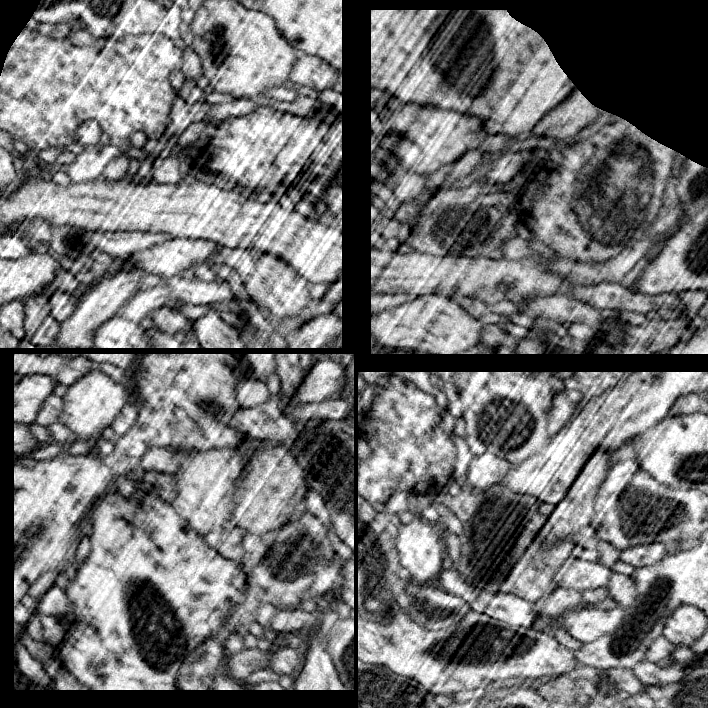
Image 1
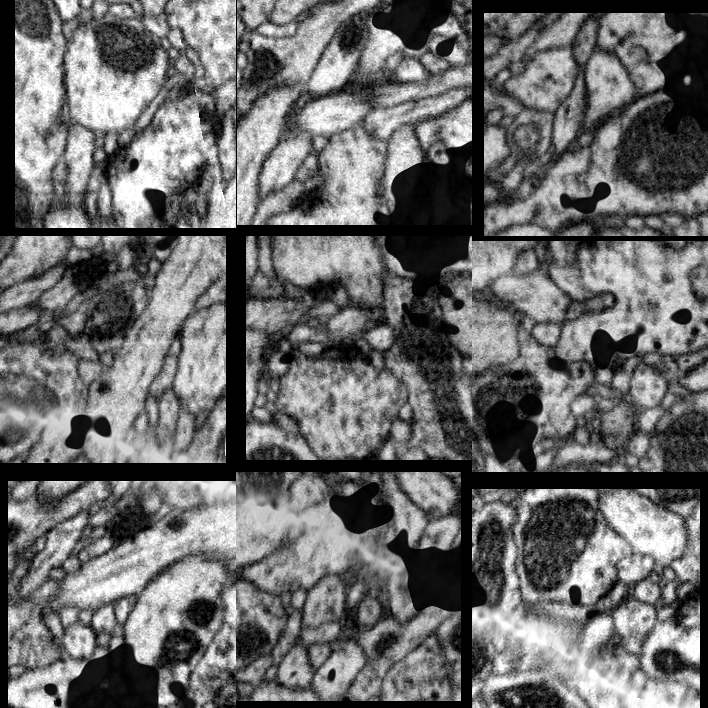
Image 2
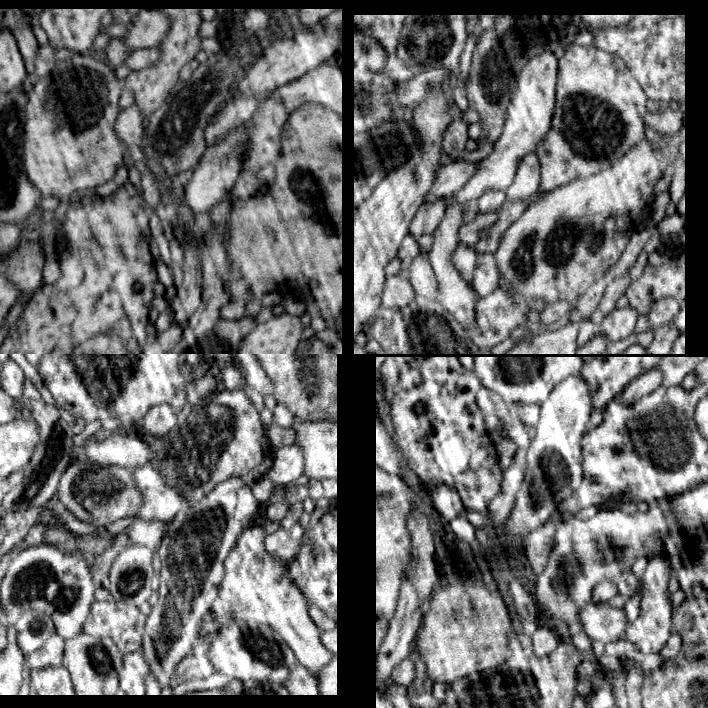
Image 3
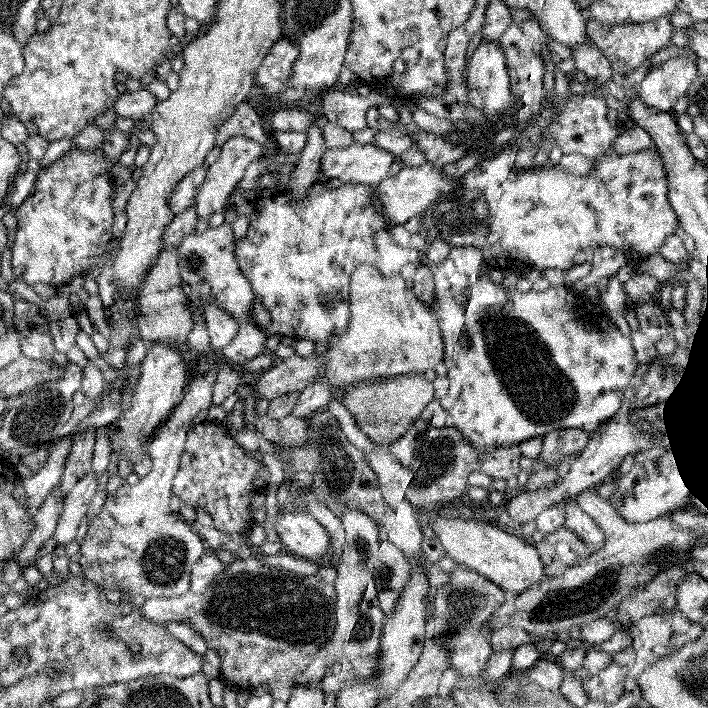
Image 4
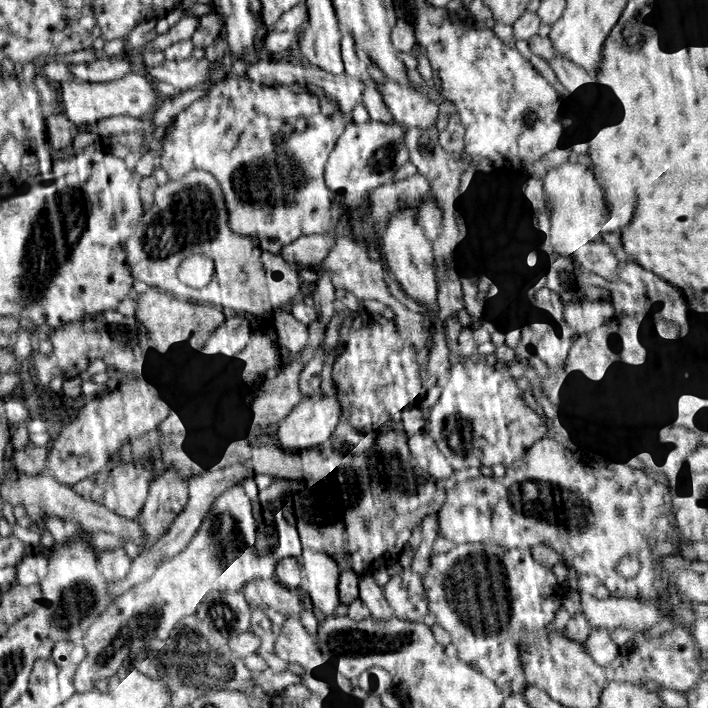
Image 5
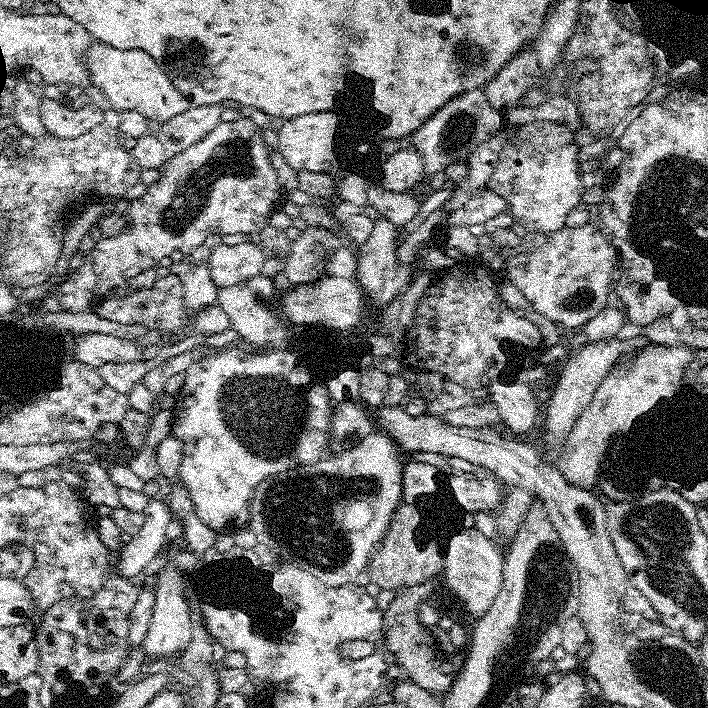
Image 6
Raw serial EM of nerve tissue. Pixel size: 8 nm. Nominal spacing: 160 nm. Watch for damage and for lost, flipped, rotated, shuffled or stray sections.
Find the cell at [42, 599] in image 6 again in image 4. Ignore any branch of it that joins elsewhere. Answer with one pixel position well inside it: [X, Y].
[403, 8]

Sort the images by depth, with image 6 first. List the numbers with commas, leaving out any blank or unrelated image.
6, 5, 4, 1, 2, 3

